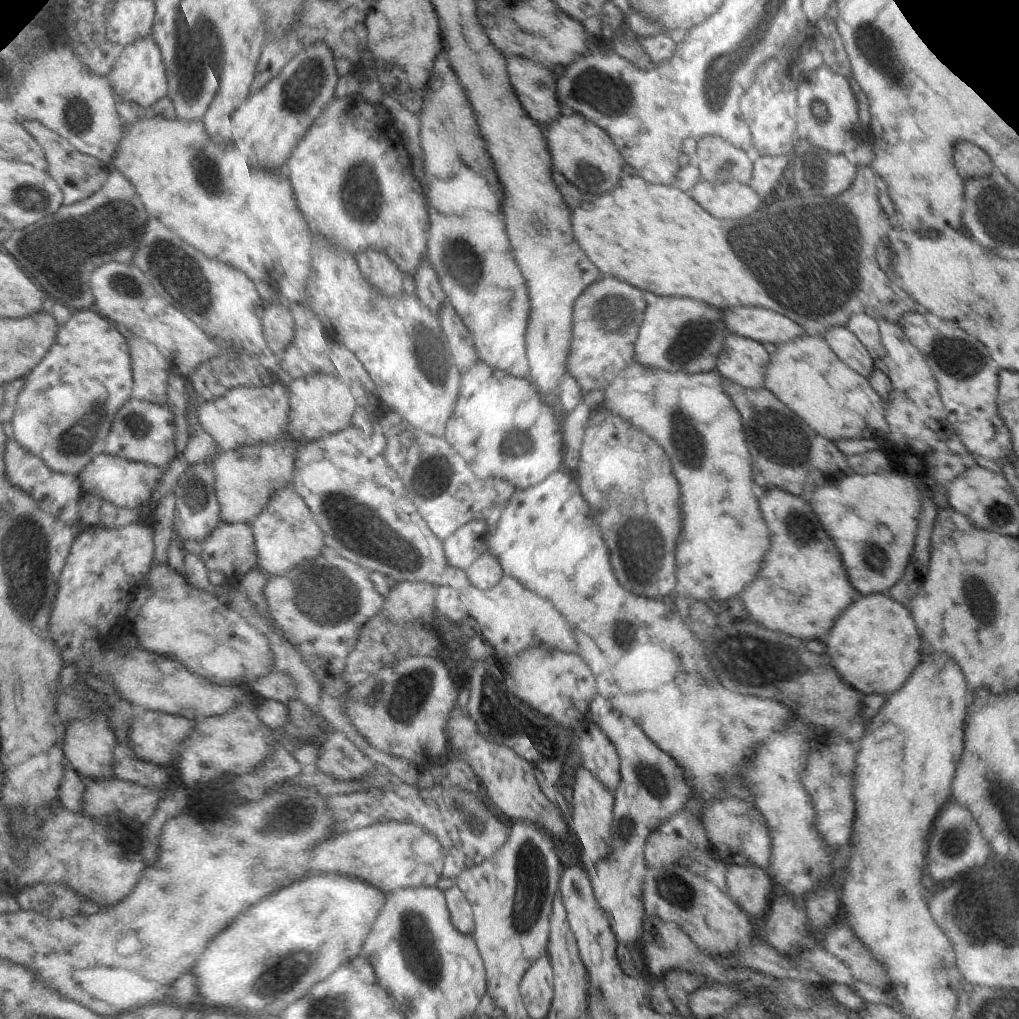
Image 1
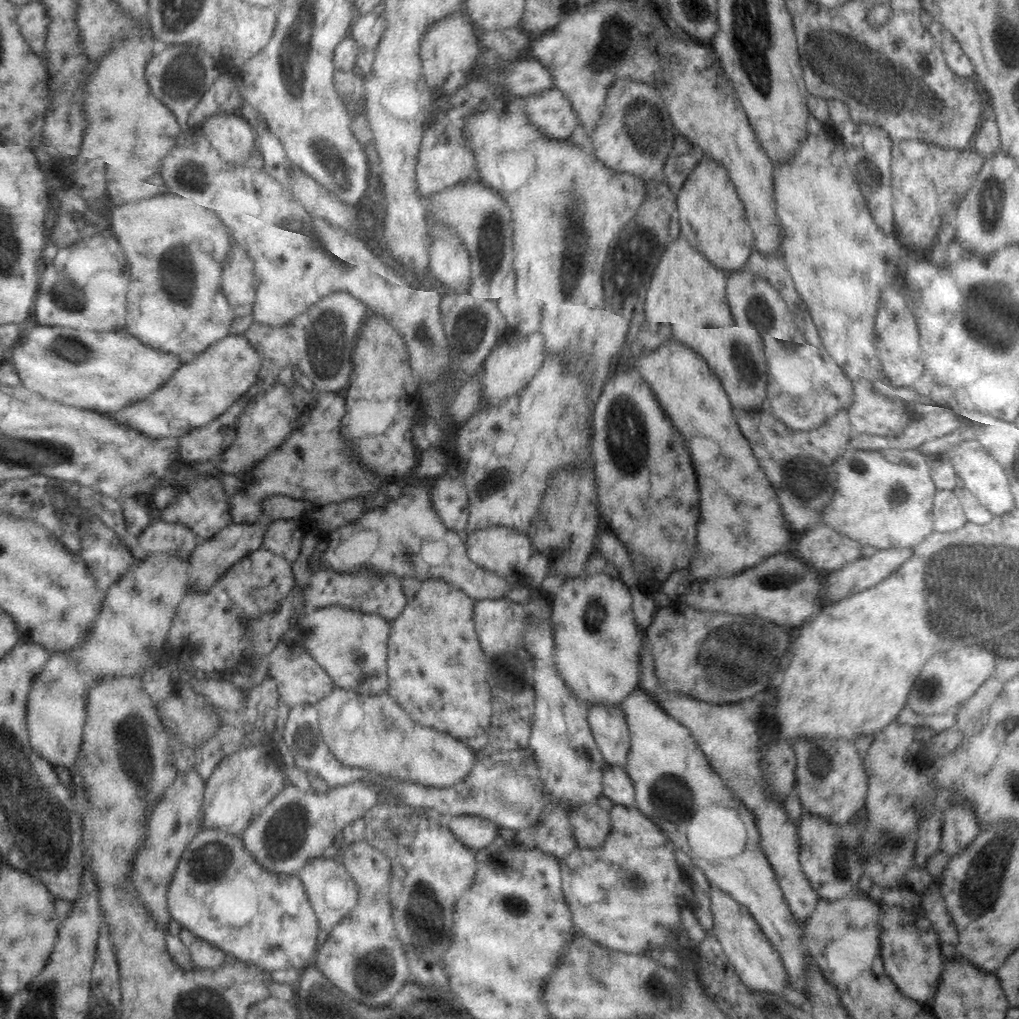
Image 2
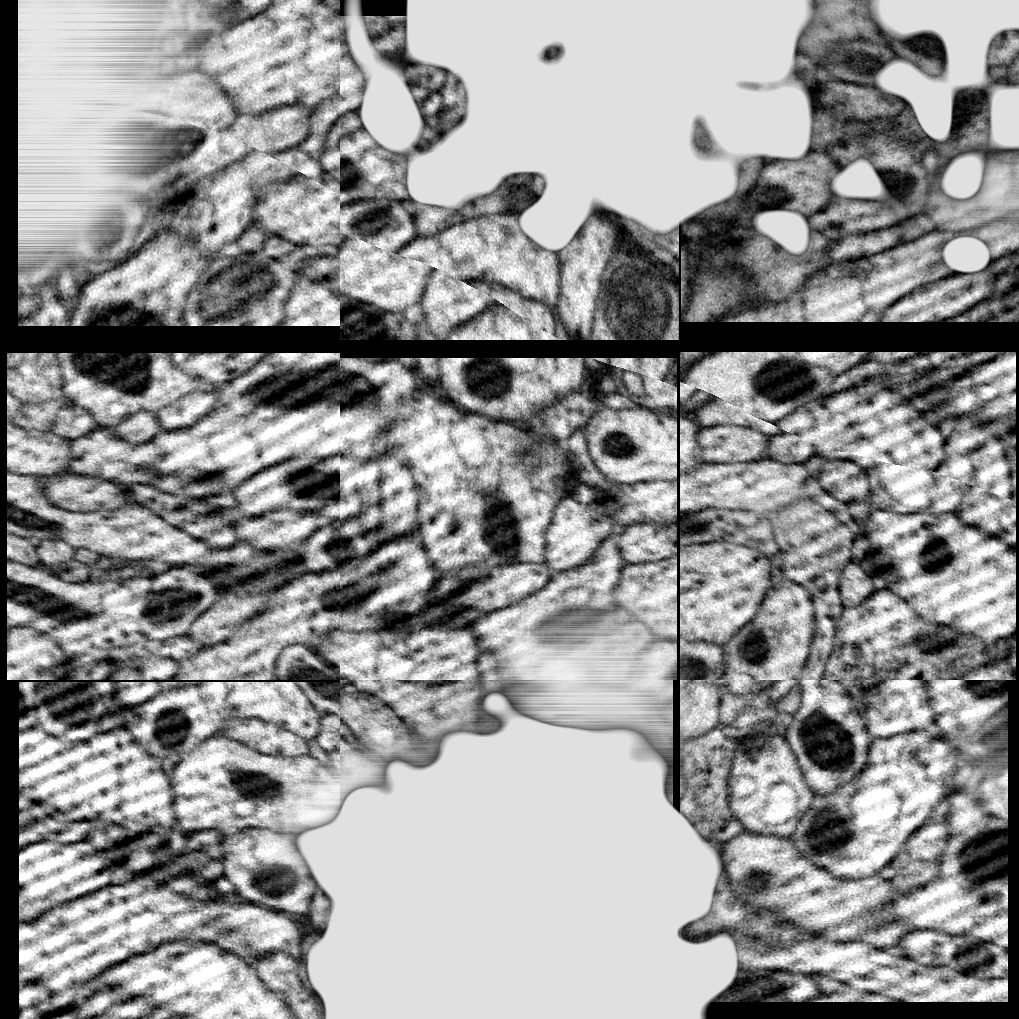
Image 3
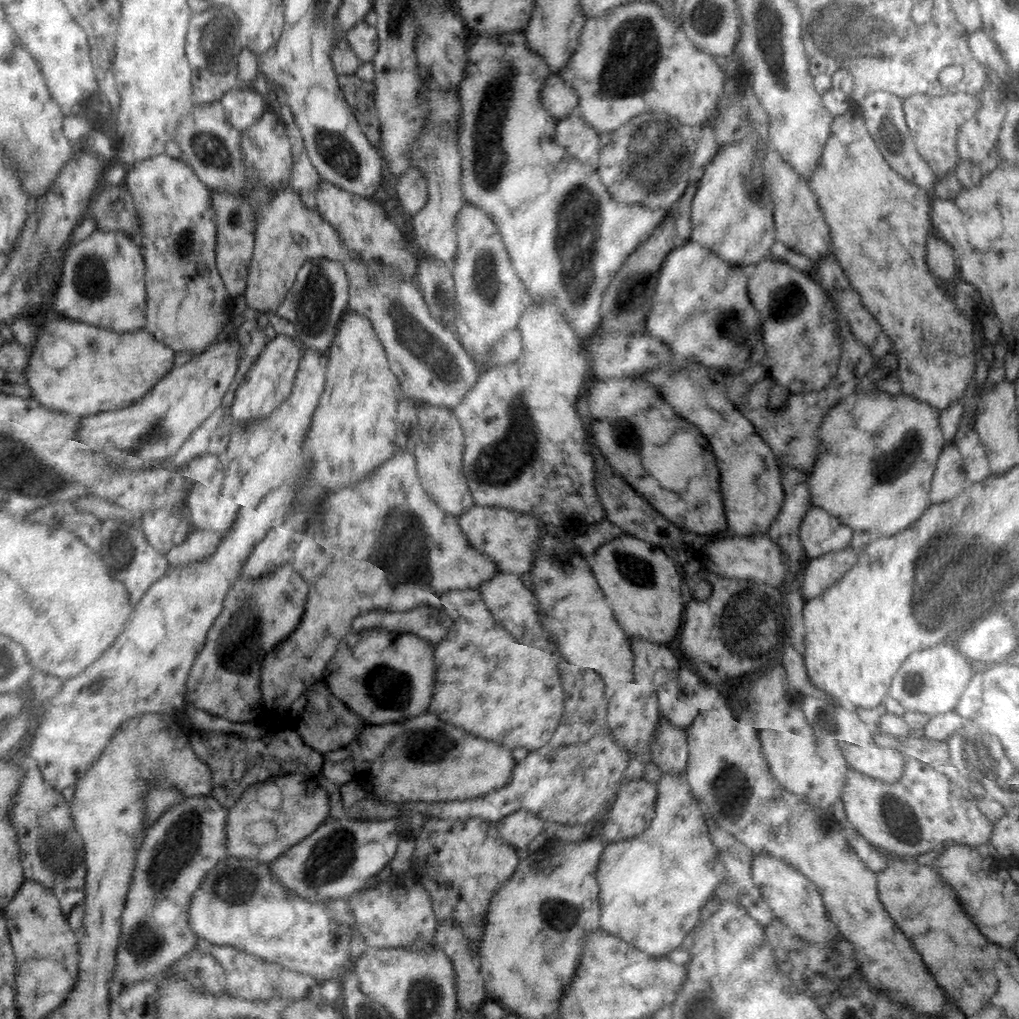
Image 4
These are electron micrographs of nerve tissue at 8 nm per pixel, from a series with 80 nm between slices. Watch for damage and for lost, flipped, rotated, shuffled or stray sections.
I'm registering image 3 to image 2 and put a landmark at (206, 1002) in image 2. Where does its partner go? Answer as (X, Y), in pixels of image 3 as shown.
(972, 849)

